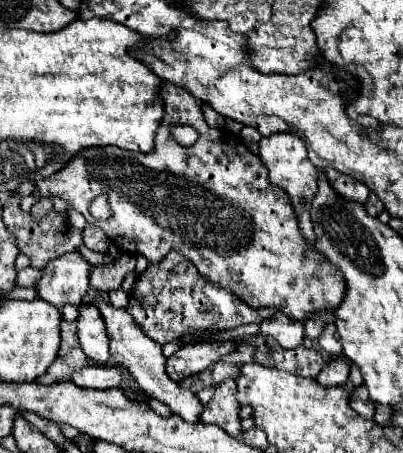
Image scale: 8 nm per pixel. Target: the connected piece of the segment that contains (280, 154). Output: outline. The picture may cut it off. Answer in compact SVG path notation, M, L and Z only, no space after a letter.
M291 132L271 134L267 138L261 138L259 156L261 156L263 164L269 168L269 182L273 186L283 188L289 194L297 216L301 216L303 210L309 210L309 206L315 198L315 190L317 190L317 180L315 178L319 178L319 170L309 162L303 140L295 134L291 134Z

